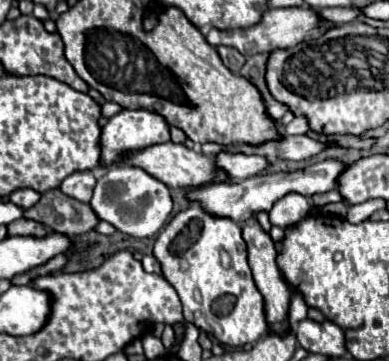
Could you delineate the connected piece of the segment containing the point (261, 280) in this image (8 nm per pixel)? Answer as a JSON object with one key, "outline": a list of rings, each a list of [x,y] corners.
{"outline":[[[245,225],[243,227],[243,239],[247,241],[247,247],[249,247],[249,265],[251,265],[251,271],[253,271],[253,277],[255,277],[255,285],[257,285],[257,289],[261,291],[261,295],[265,299],[267,321],[269,321],[269,325],[271,325],[273,331],[281,333],[281,331],[287,329],[287,325],[283,321],[287,319],[287,307],[289,307],[291,289],[281,279],[279,269],[275,265],[275,243],[271,241],[271,237],[259,225],[253,225],[253,227]]]}

